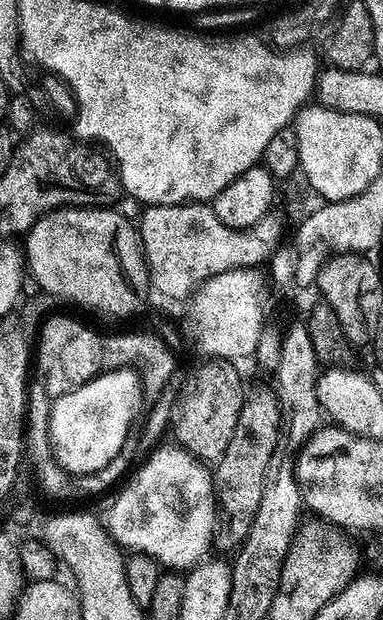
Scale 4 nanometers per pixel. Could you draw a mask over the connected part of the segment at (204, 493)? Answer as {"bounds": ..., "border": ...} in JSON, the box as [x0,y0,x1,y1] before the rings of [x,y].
{"bounds":[105,445,217,569],"border":[[[180,445],[170,446],[156,446],[146,456],[148,459],[140,465],[139,472],[135,476],[132,474],[122,484],[124,487],[120,489],[115,504],[108,509],[107,515],[105,514],[105,526],[120,548],[152,555],[167,569],[190,569],[208,554],[206,551],[211,547],[211,538],[215,535],[217,499],[213,494],[213,475],[208,464],[191,455]]]}

